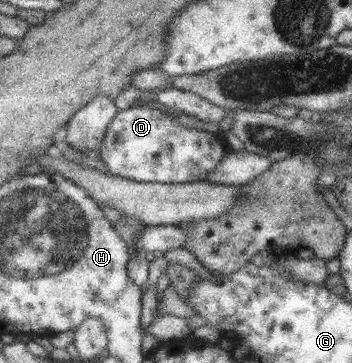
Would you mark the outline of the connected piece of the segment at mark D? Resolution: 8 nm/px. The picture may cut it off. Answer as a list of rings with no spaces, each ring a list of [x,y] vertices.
[[[129,106],[110,120],[98,146],[98,158],[112,175],[139,182],[188,183],[204,179],[230,151],[224,139],[207,130],[180,126],[164,112]]]

